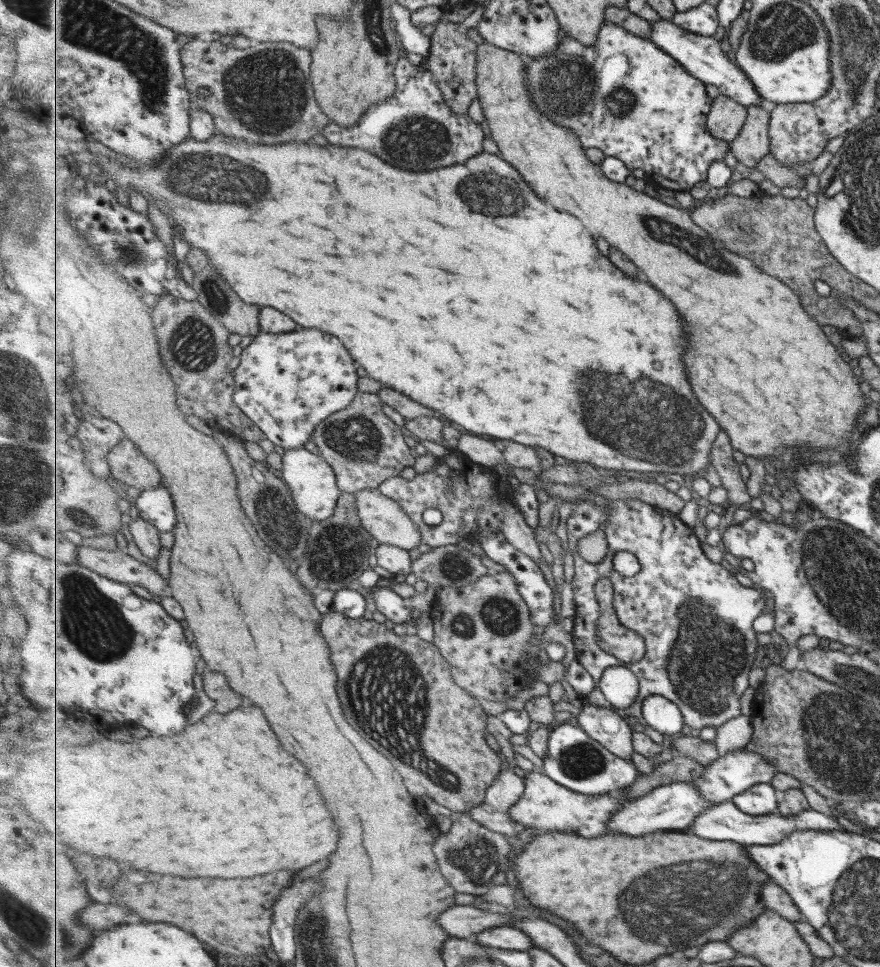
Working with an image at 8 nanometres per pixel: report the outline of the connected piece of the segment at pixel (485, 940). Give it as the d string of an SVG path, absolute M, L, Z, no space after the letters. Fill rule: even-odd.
M511 925L487 928L485 932L473 934L470 939L485 946L499 947L507 950L527 951L533 948L533 939L524 930L517 930Z

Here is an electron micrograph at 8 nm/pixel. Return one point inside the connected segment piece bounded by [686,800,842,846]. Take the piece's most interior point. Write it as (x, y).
(726, 821)

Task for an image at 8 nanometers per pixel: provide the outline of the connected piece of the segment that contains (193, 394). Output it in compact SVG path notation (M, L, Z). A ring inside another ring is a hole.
M165 295L159 298L153 307L153 320L156 326L157 336L161 340L161 352L165 358L165 366L169 368L175 382L175 398L177 406L181 406L181 412L187 415L199 414L198 418L213 416L213 422L204 420L213 429L214 433L229 434L233 438L249 440L259 434L259 441L267 438L261 430L234 401L236 391L236 378L234 366L237 359L233 356L233 347L229 345L230 330L213 313L207 312L207 308L197 301L187 301L173 295ZM189 408L189 412L185 412ZM220 424L233 424L235 428L227 428L225 432Z

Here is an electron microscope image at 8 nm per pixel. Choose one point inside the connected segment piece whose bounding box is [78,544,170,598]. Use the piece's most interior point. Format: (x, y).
(120, 565)

